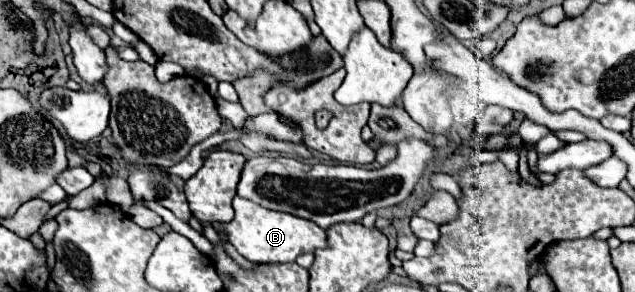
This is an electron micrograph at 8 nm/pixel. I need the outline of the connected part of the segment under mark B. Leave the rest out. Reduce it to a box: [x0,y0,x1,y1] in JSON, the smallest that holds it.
[215,197,325,263]

